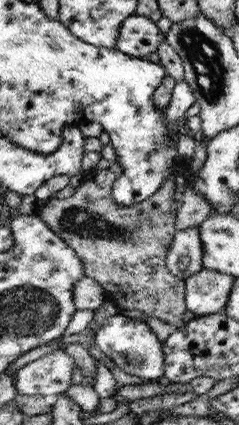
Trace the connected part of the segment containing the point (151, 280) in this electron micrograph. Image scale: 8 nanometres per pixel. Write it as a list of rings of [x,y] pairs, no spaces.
[[[109,167],[96,170],[93,179],[76,187],[75,193],[66,199],[51,198],[38,214],[66,241],[82,258],[85,266],[84,275],[91,277],[102,285],[107,300],[116,304],[122,312],[142,312],[147,316],[162,319],[177,328],[185,322],[182,315],[188,310],[186,305],[186,282],[169,273],[165,258],[177,232],[176,217],[179,204],[174,200],[175,168],[170,169],[166,184],[159,192],[141,204],[130,206],[115,205],[112,197],[112,183],[121,175],[122,168]]]

